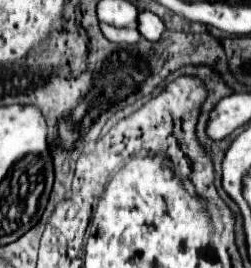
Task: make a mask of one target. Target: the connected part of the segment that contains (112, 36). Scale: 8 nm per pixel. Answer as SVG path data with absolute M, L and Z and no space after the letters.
M101 23L101 31L103 35L113 41L113 43L137 43L141 33L133 27L125 27L125 29L117 29L117 27L111 27L111 25L105 25Z

